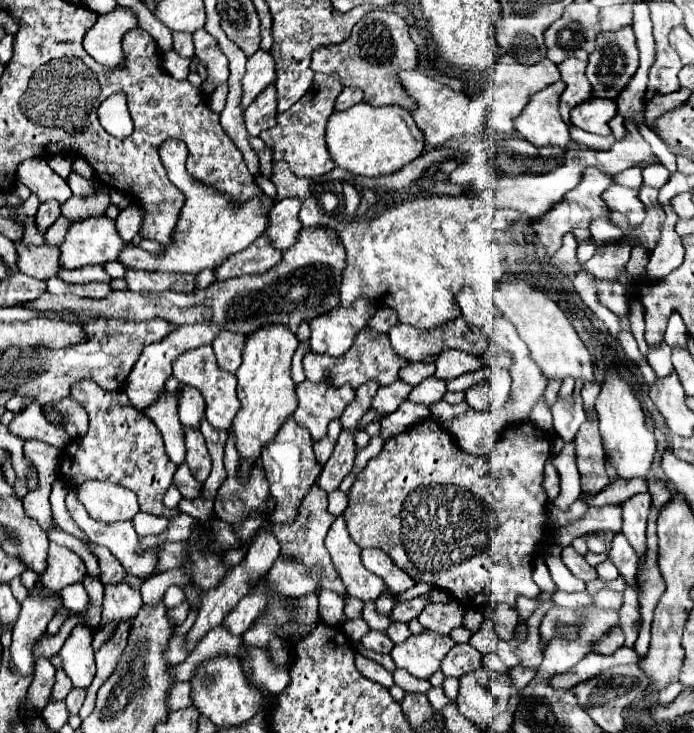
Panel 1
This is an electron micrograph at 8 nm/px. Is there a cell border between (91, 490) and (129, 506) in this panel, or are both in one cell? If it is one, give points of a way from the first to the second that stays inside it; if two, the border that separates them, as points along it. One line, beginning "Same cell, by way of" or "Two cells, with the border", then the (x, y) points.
Same cell, by way of (123, 502)

